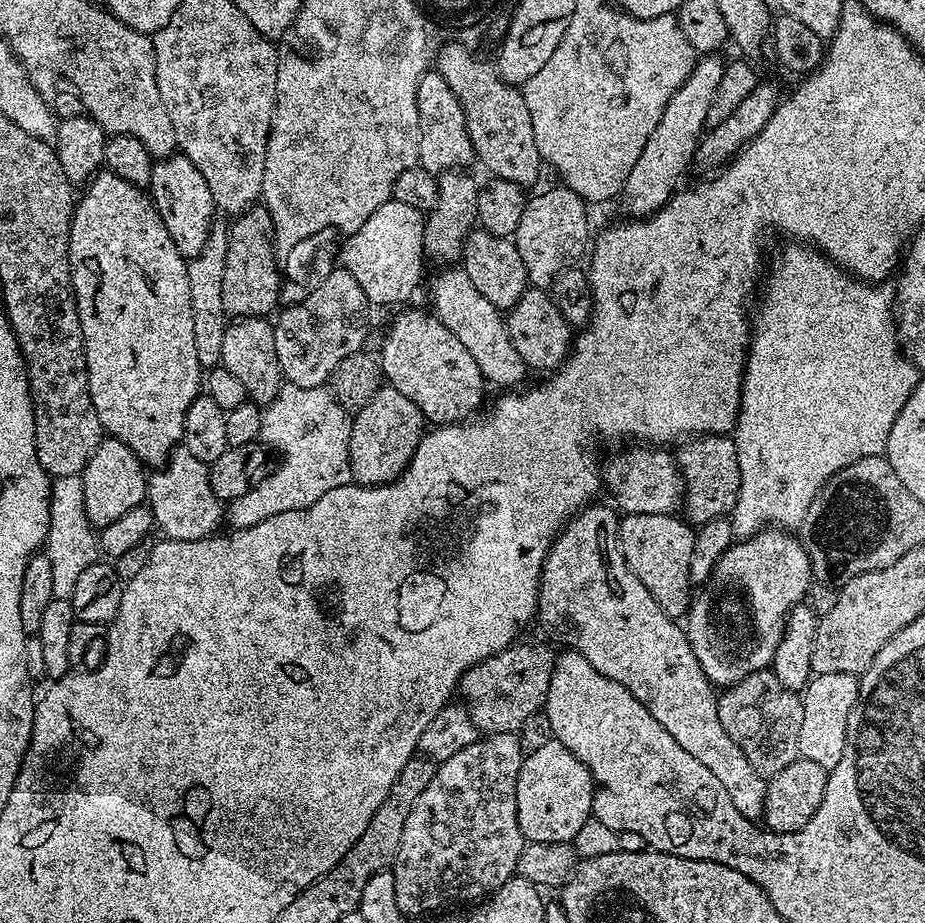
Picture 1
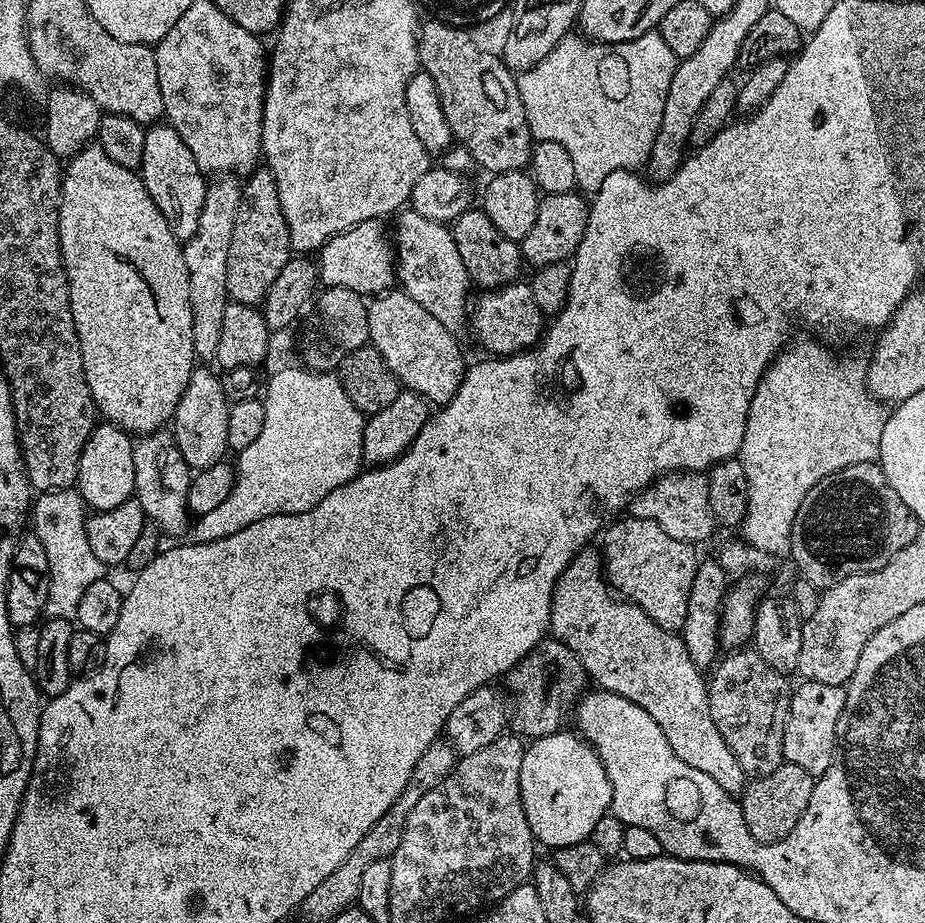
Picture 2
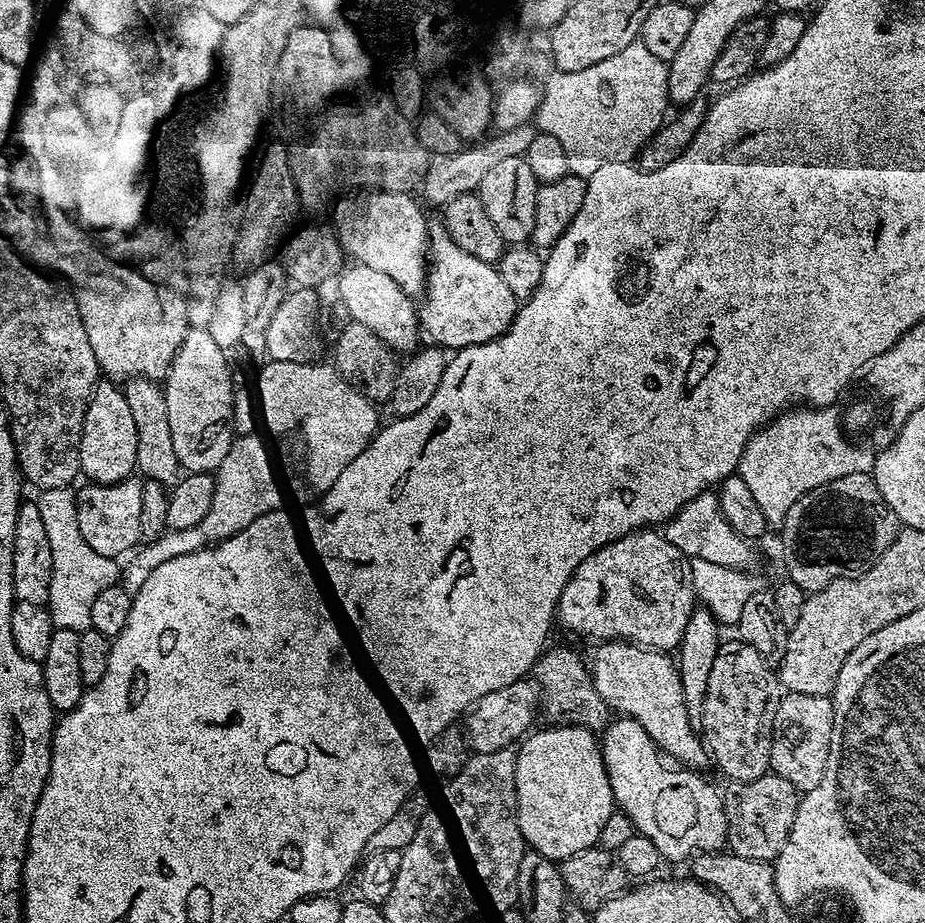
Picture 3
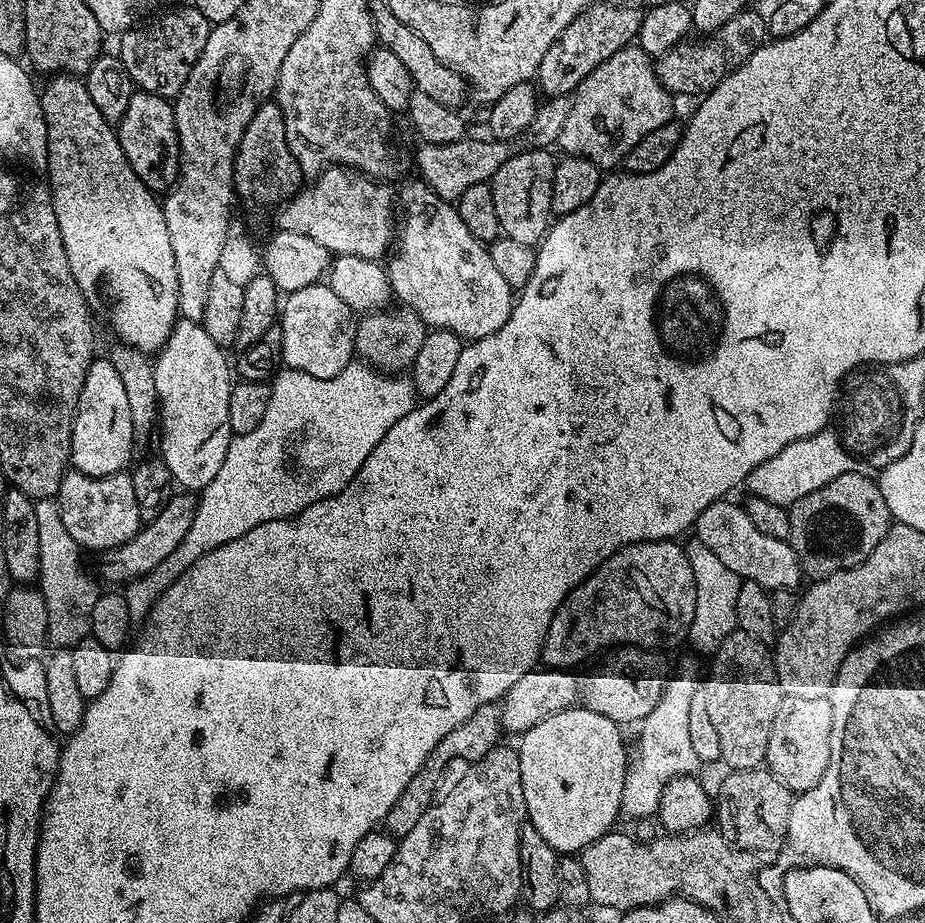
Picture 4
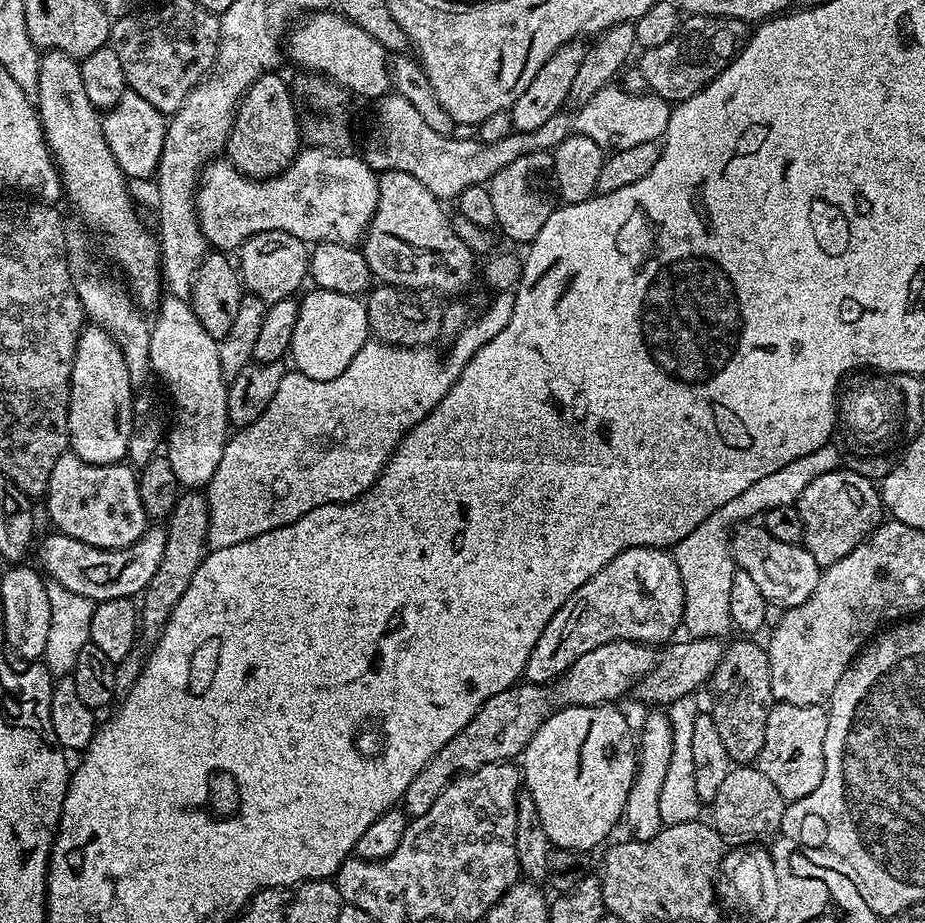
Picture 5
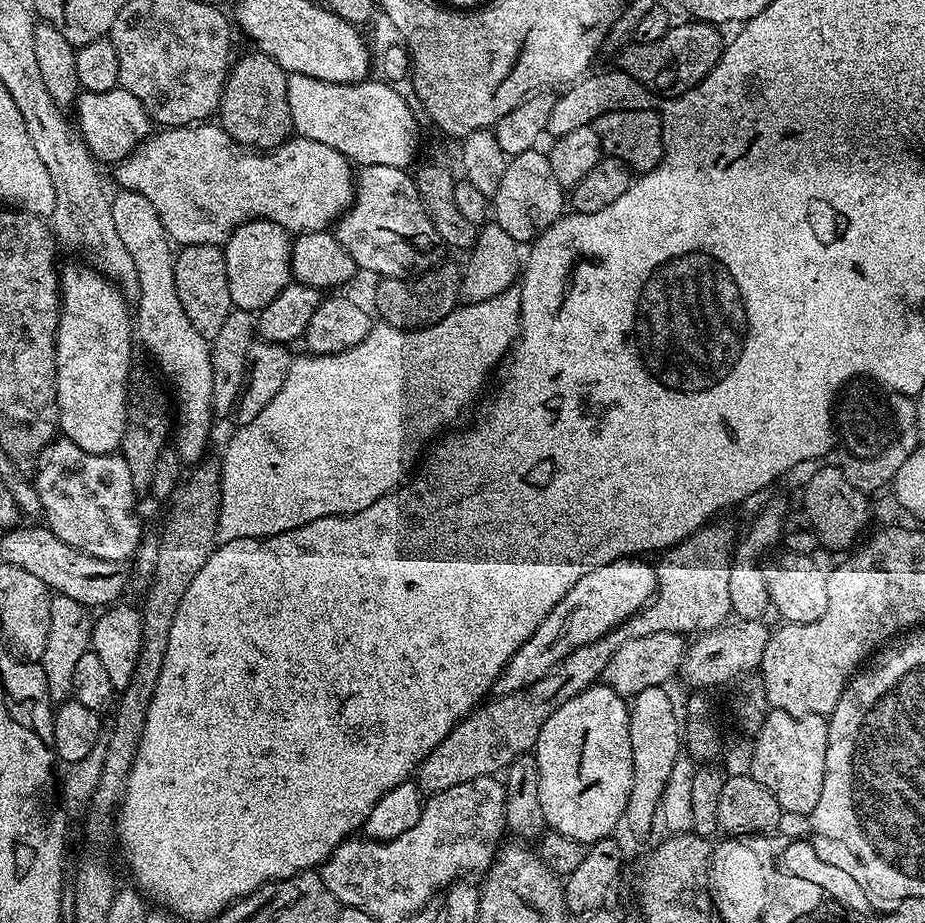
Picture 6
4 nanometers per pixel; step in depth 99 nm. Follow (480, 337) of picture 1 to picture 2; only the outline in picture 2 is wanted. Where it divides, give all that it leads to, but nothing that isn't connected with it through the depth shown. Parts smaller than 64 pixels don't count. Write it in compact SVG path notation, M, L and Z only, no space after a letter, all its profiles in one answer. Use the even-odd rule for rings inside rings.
M411 210L401 211L395 220L394 251L399 287L407 296L414 298L422 310L430 310L442 326L449 328L453 334L459 333L459 328L466 324L464 299L468 296L470 281L466 266L462 266L462 254L458 254L458 246L454 246L449 225L430 221Z

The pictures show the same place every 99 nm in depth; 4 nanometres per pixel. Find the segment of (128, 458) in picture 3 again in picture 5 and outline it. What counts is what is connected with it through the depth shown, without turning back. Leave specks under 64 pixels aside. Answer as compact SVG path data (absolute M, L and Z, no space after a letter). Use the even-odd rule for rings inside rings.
M99 326L83 329L76 343L68 399L70 451L91 464L119 464L128 455L134 385L122 352Z

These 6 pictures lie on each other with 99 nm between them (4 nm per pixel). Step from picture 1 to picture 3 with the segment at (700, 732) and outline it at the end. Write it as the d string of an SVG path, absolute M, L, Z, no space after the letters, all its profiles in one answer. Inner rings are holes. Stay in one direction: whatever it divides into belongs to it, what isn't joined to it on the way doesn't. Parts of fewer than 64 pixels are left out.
M621 639L600 642L595 647L596 657L590 660L592 680L611 709L642 722L661 752L667 752L673 760L685 766L700 766L696 764L710 760L697 725L692 725L677 661L671 660L667 651Z

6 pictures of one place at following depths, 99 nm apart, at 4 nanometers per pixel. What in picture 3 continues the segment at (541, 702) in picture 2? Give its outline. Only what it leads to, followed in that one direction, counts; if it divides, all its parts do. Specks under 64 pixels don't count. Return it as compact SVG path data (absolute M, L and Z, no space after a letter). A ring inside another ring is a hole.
M549 647L541 654L534 669L534 679L540 685L540 699L543 711L553 716L553 721L568 726L583 726L593 730L603 730L610 723L610 707L598 694L596 683L586 660L572 648Z

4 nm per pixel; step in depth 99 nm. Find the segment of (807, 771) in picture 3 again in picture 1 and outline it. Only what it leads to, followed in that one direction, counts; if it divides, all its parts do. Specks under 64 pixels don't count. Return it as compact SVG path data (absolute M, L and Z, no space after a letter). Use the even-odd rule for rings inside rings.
M851 672L813 675L802 693L802 727L798 730L800 756L830 770L846 750L850 714L860 700L860 681Z

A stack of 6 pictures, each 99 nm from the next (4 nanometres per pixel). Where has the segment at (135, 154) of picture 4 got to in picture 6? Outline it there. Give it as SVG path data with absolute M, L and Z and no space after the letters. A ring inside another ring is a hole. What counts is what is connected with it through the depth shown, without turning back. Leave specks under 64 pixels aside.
M119 86L105 92L81 91L74 101L75 108L74 124L78 129L78 135L92 153L93 160L101 165L115 166L119 164L139 144L143 144L148 139L154 128L153 121L149 120L142 102L138 102L138 98L134 98L134 94L130 94Z

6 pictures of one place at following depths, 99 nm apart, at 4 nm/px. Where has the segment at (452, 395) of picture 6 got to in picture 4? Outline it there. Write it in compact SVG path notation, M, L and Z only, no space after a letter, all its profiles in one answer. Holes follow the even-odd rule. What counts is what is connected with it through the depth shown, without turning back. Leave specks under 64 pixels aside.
M351 362L336 377L329 380L314 378L310 374L302 372L280 370L277 371L271 385L270 406L266 406L266 415L262 417L262 422L258 422L258 430L250 430L250 434L241 436L233 435L230 446L226 450L226 458L222 462L222 470L218 470L218 474L214 474L212 481L199 493L194 514L194 526L186 534L186 538L182 538L178 550L174 550L174 554L170 554L170 558L165 559L168 566L172 566L180 576L188 568L192 568L194 562L198 562L198 558L202 558L207 552L213 552L218 546L226 546L226 542L234 542L234 538L242 538L247 532L254 530L254 526L262 526L262 522L271 520L289 519L309 508L314 502L337 496L358 474L362 462L366 462L366 458L370 458L370 450L374 450L374 446L378 446L378 442L382 442L386 430L390 430L390 426L394 426L394 422L398 422L398 418L406 418L406 414L410 414L410 410L418 403L416 385L407 375L376 371L371 365L363 362Z

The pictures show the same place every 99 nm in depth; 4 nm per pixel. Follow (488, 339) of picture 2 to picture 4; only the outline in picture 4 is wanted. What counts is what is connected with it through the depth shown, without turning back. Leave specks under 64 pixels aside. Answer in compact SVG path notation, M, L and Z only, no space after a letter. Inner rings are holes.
M414 178L398 192L398 204L402 209L398 220L398 239L386 260L388 285L392 287L393 297L401 300L399 303L405 309L416 312L429 329L445 328L458 334L465 342L481 340L502 330L512 313L514 290L494 267L494 258L490 258L485 241L470 234L455 203L442 199L422 179Z

